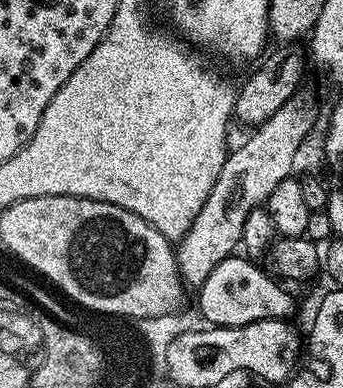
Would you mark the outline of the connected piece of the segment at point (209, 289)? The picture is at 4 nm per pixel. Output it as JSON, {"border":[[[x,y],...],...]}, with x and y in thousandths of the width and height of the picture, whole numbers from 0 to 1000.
{"border":[[[679,652],[624,683],[612,714],[601,714],[601,724],[577,742],[583,812],[598,822],[592,830],[621,843],[700,843],[778,822],[848,825],[863,781],[848,755],[828,742],[837,737],[796,716],[755,675],[723,662],[697,668],[694,660]]]}

